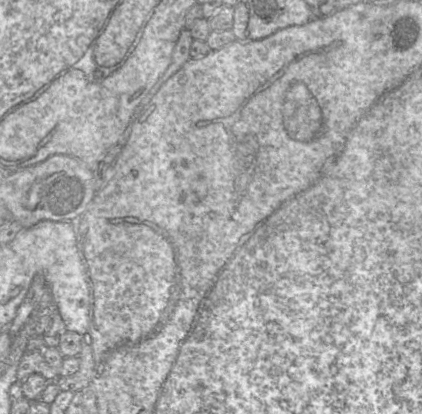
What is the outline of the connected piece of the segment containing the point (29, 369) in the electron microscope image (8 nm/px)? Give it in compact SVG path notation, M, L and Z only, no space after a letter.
M43 335L33 337L26 346L21 357L17 381L30 375L39 374L47 380L56 380L62 367L64 357L57 347L45 344Z

